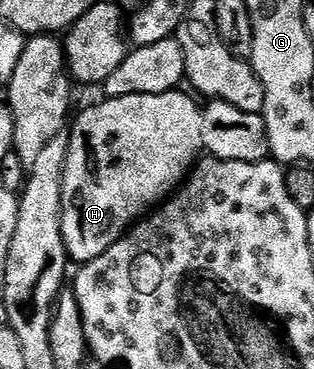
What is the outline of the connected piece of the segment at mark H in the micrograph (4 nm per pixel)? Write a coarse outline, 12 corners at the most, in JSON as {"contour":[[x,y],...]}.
{"contour":[[182,90],[79,114],[62,187],[84,265],[185,181],[203,151]]}

